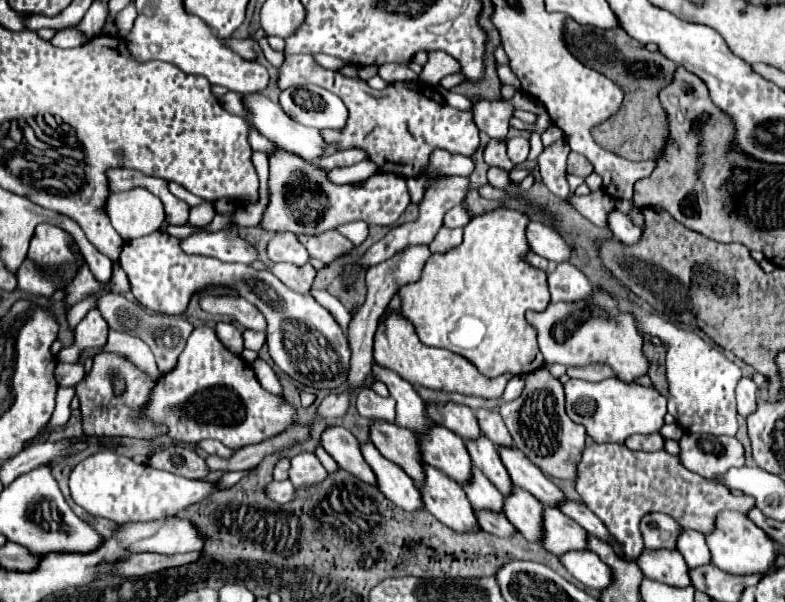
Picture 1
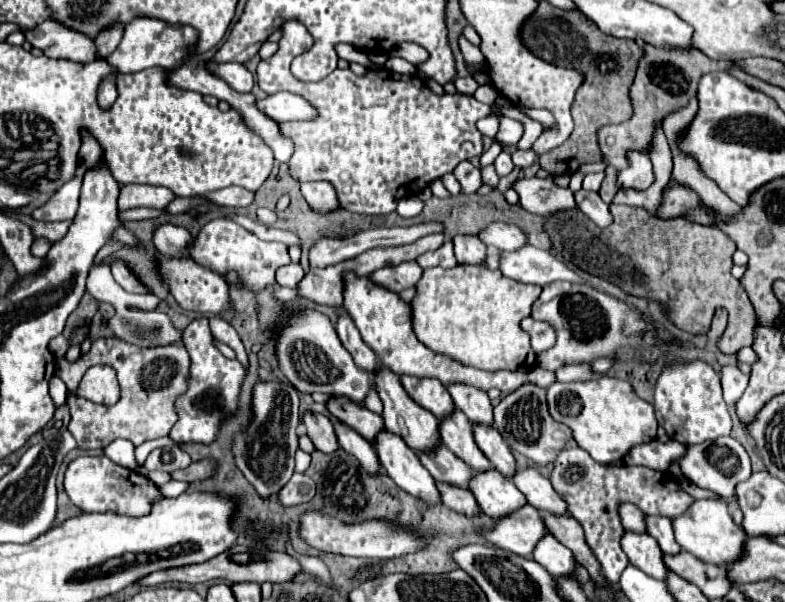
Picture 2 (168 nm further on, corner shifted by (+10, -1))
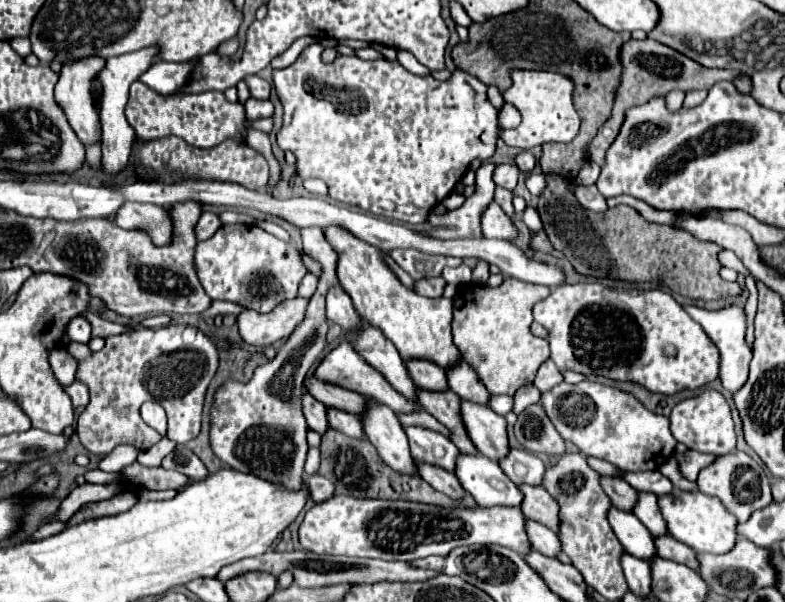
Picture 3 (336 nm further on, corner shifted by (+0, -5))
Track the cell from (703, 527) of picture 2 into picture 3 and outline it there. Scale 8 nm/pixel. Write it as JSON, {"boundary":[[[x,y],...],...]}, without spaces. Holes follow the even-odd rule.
{"boundary":[[[700,491],[678,493],[676,501],[672,501],[670,497],[662,497],[658,501],[658,505],[660,505],[660,511],[664,515],[670,535],[674,539],[678,539],[680,543],[692,547],[696,553],[722,555],[722,553],[728,553],[738,541],[738,533],[736,533],[738,521],[736,521],[736,517],[732,517],[732,513],[728,513],[724,509],[722,501],[716,497],[708,497]]]}

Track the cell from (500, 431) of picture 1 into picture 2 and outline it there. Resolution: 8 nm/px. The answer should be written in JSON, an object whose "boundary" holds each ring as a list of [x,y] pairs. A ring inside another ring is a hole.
{"boundary":[[[448,385],[448,393],[452,395],[456,409],[464,411],[472,423],[492,425],[492,403],[486,391],[470,385]]]}

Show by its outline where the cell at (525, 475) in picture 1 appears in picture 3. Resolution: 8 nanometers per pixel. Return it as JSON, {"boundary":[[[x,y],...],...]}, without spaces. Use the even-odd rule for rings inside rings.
{"boundary":[[[462,401],[462,421],[466,425],[472,443],[484,457],[492,461],[500,461],[510,453],[506,419],[502,415],[494,413],[486,405]]]}

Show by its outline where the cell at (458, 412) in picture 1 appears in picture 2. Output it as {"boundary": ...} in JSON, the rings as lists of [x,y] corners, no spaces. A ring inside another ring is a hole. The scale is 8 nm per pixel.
{"boundary":[[[400,377],[400,379],[404,389],[410,393],[410,397],[418,405],[434,413],[438,419],[446,417],[454,409],[450,393],[438,379],[432,377]]]}

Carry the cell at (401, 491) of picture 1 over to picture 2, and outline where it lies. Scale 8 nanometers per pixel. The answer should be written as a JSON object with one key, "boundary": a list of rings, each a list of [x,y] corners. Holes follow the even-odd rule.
{"boundary":[[[334,423],[334,429],[336,429],[338,445],[342,449],[346,449],[348,453],[352,453],[368,473],[372,473],[372,475],[382,473],[382,467],[380,467],[380,461],[376,457],[374,447],[360,433],[356,433],[354,429],[350,429],[344,423]]]}

